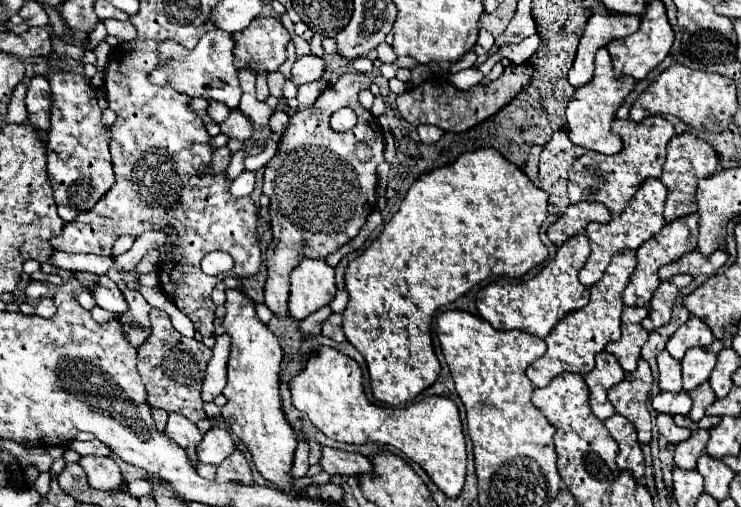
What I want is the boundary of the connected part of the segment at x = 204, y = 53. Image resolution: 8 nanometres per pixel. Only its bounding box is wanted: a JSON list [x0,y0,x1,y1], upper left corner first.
[150,30,242,110]

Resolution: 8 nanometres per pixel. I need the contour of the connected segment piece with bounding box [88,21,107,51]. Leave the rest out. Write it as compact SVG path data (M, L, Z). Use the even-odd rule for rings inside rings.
M98 22L96 28L90 33L88 49L94 51L96 46L107 38L107 31L103 23Z

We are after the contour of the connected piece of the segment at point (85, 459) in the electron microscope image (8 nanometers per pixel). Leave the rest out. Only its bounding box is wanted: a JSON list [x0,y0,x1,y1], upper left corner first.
[78,456,122,490]

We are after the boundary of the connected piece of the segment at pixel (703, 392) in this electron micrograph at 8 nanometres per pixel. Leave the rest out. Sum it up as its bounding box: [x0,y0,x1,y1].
[688,382,716,422]

